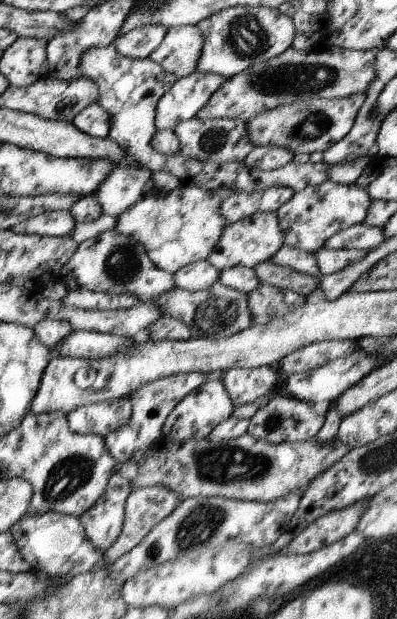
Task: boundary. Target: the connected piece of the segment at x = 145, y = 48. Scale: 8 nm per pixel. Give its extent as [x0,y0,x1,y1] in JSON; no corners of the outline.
[112,25,165,58]

